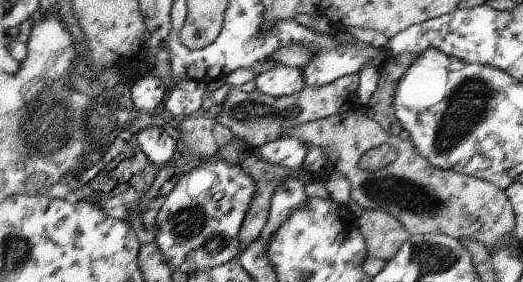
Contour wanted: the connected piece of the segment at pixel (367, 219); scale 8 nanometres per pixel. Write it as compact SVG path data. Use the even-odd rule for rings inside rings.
M368 208L358 219L359 229L367 240L370 256L391 260L408 237L408 230L399 217L383 209Z

